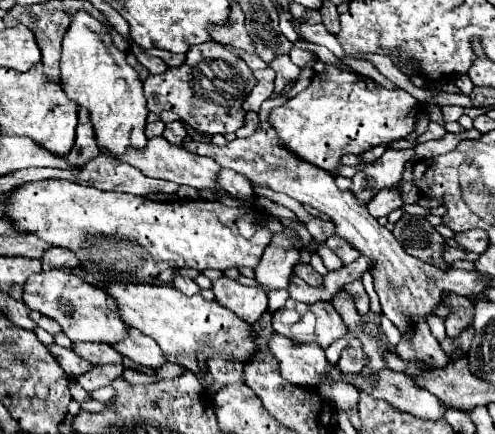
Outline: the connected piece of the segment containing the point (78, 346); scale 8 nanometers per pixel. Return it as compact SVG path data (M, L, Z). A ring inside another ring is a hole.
M72 343L72 351L90 361L92 365L104 365L104 363L120 363L122 355L112 349L110 345L102 345L102 343Z

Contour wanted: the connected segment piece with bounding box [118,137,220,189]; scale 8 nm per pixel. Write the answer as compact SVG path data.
M150 137L146 143L146 149L138 151L138 149L128 149L122 157L118 157L120 161L140 169L146 177L156 177L156 179L166 179L178 185L188 185L194 189L214 189L216 187L216 175L220 165L210 159L210 157L200 157L196 153L186 151L184 147L174 147L170 145L164 137Z

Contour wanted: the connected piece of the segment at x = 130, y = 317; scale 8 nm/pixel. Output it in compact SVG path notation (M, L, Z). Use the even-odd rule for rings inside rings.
M118 279L102 281L106 293L116 301L118 315L126 321L128 327L140 329L152 337L164 353L204 353L206 357L222 353L234 355L240 361L248 361L258 353L254 345L254 331L248 323L238 319L232 311L224 309L216 301L204 301L202 295L186 297L172 285L150 285L150 283L130 283Z

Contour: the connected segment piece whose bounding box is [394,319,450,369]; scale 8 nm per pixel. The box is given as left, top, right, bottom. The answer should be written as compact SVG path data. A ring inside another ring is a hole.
M420 321L416 323L416 329L414 329L414 337L410 341L402 339L400 345L394 349L394 353L404 359L404 361L410 361L410 359L420 359L424 361L426 365L430 367L436 367L436 369L442 369L442 365L448 365L450 363L450 357L446 355L446 351L440 347L440 343L434 339L434 335L430 333L426 321Z

